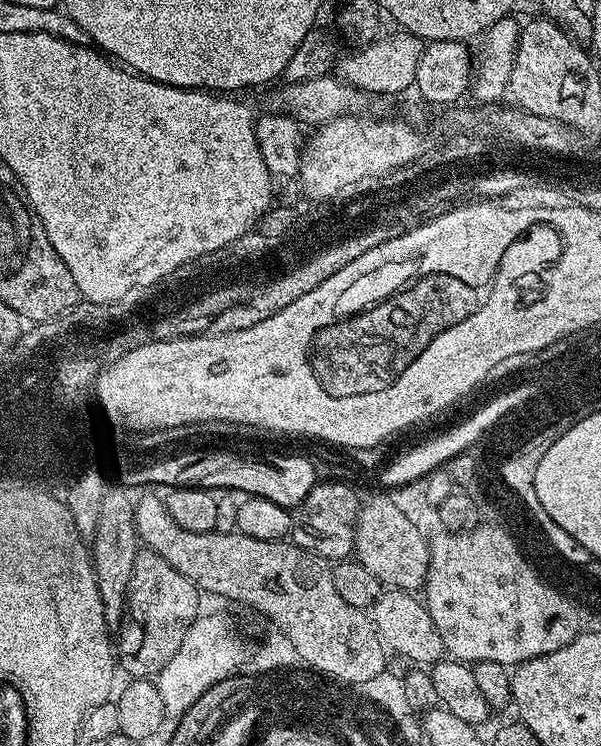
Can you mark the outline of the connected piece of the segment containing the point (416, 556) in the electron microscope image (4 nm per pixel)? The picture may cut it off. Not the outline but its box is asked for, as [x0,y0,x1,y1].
[355,500,429,593]

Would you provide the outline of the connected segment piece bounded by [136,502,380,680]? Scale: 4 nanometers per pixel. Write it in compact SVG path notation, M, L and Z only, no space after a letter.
M156 502L152 512L137 515L136 531L139 539L144 540L151 551L157 552L178 574L188 576L201 593L209 592L212 596L225 596L228 600L241 600L248 608L254 608L261 612L269 620L271 627L278 630L290 640L295 655L299 659L312 660L316 664L316 672L333 676L334 679L342 680L342 674L350 674L350 652L344 644L360 644L368 638L380 638L376 626L370 619L367 611L350 606L345 602L338 590L334 590L334 578L332 569L321 557L314 552L307 552L297 544L283 540L259 540L250 538L246 534L234 531L232 533L191 532L182 530L170 518L167 508L163 503Z

